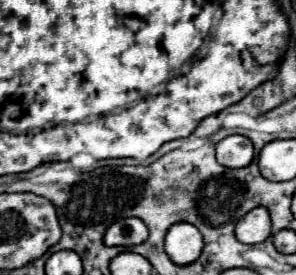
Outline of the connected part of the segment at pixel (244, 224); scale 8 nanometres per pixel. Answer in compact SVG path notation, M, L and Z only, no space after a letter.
M256 207L248 211L238 223L236 223L236 239L240 243L258 245L266 241L270 235L270 215L264 207Z

